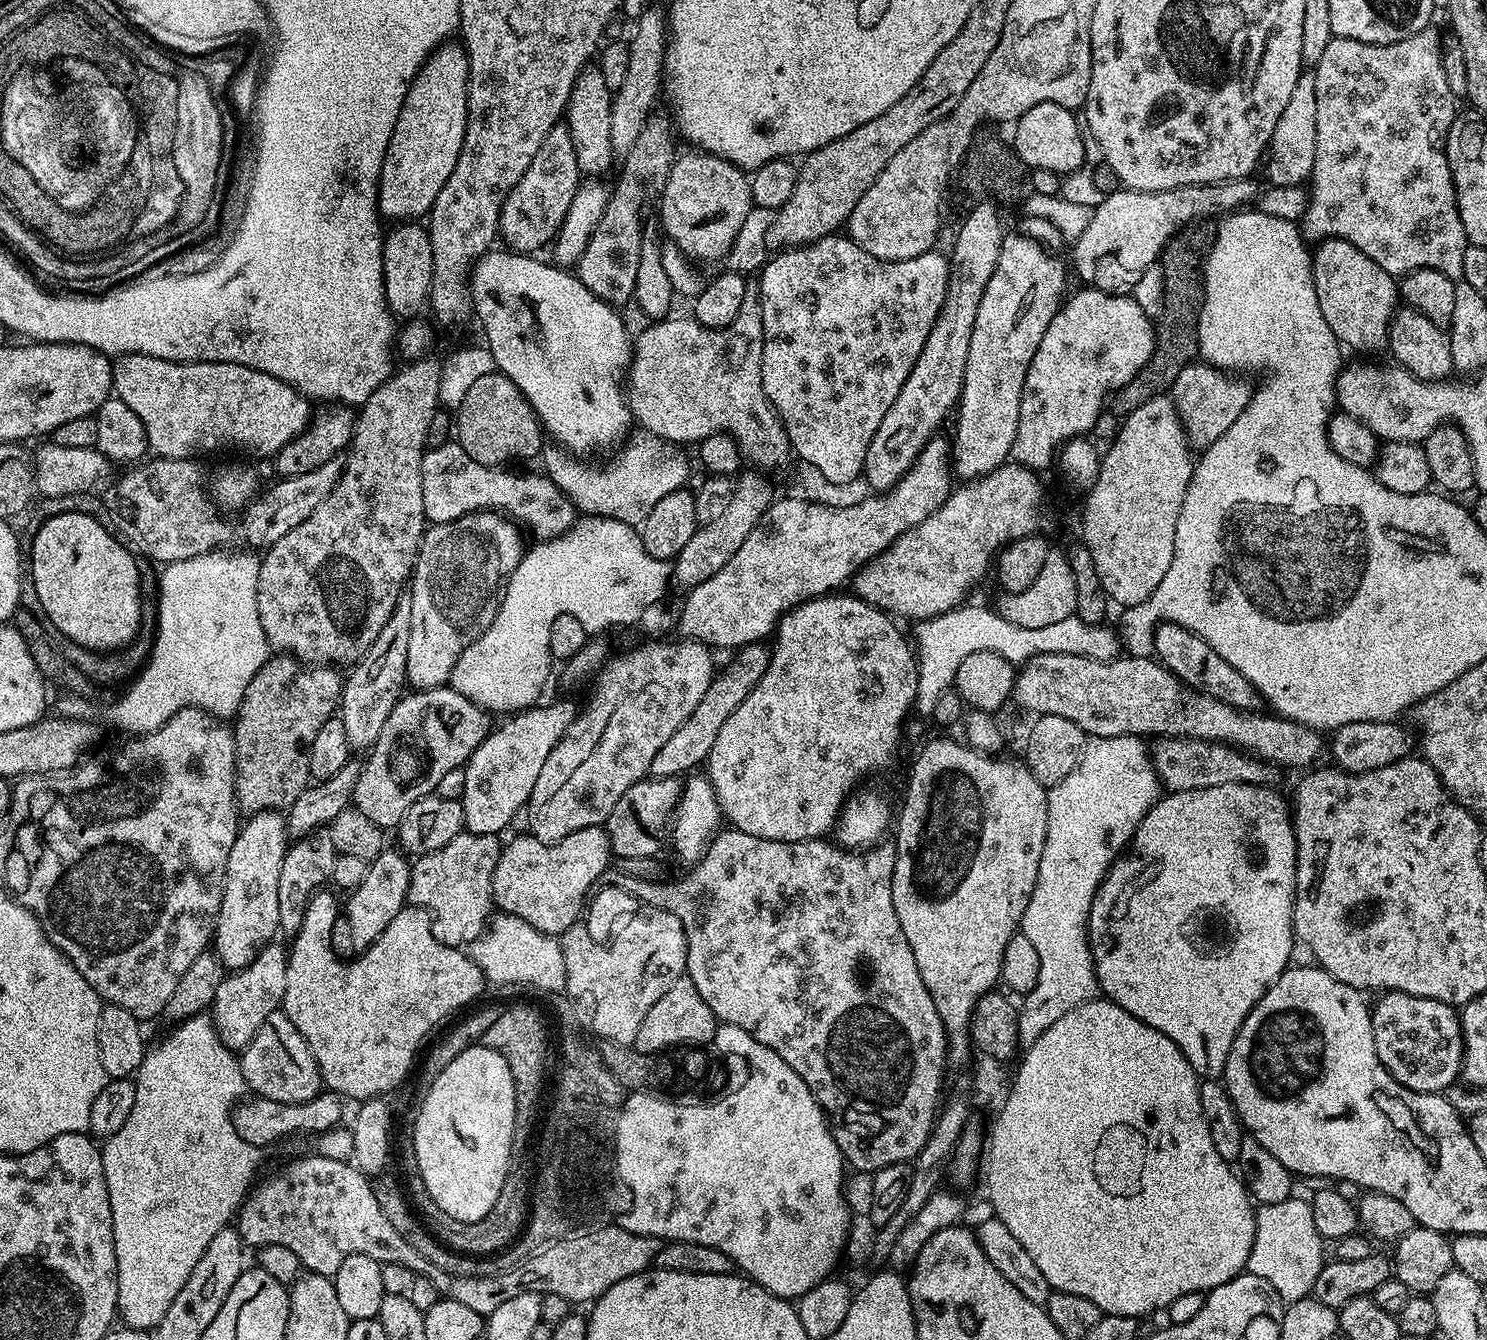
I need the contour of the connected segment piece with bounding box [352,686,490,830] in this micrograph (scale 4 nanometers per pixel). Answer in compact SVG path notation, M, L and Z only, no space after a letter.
M451 686L422 688L401 695L394 710L390 710L390 718L386 718L386 726L382 726L382 734L378 734L376 743L367 753L368 761L363 761L352 795L352 804L380 828L395 829L402 822L406 810L414 806L414 802L435 793L438 782L442 782L448 771L463 768L468 763L476 747L489 734L488 719L490 716L485 709L478 707L470 698L455 692Z

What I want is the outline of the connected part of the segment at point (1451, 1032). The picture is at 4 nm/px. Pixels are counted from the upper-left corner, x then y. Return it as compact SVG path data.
M1388 990L1371 1009L1372 1029L1374 1030L1374 1050L1378 1050L1378 1058L1382 1066L1402 1086L1415 1092L1443 1093L1443 1088L1451 1086L1455 1080L1461 1079L1460 1067L1464 1064L1464 1035L1460 1025L1459 1011L1446 1002L1438 1002L1434 998L1422 998L1414 994L1406 994Z

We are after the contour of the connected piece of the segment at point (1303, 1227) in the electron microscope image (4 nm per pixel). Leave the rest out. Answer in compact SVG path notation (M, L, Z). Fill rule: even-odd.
M1289 1198L1273 1204L1261 1204L1255 1209L1254 1246L1250 1250L1247 1271L1265 1280L1285 1305L1305 1299L1314 1286L1314 1278L1326 1263L1325 1241L1314 1226L1312 1205L1307 1199Z

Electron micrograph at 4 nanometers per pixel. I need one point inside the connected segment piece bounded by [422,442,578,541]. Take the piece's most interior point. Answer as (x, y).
(453, 484)

